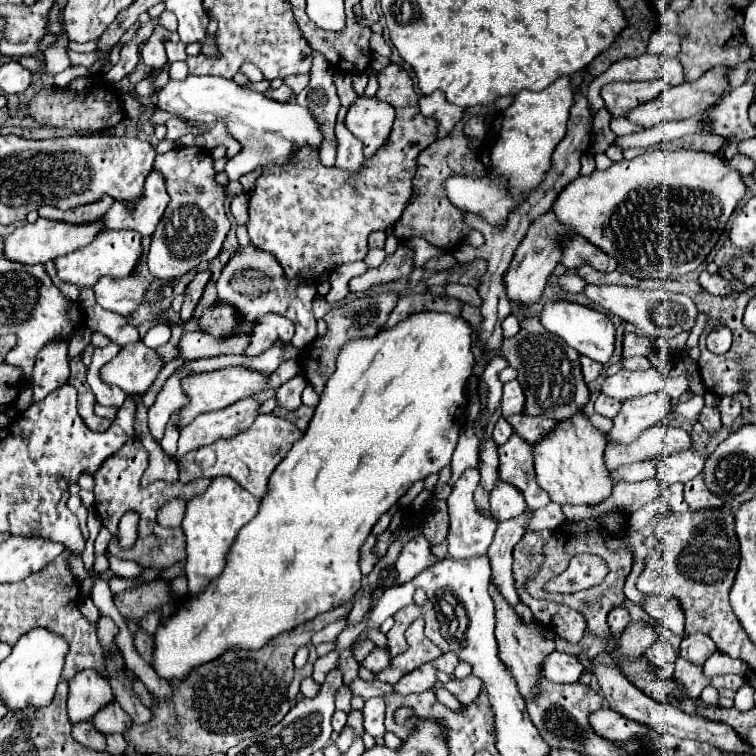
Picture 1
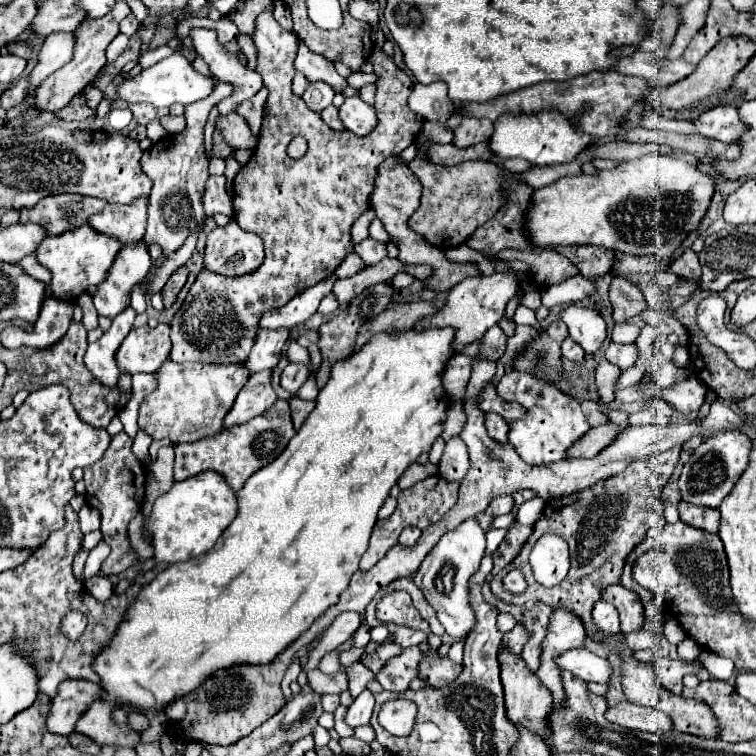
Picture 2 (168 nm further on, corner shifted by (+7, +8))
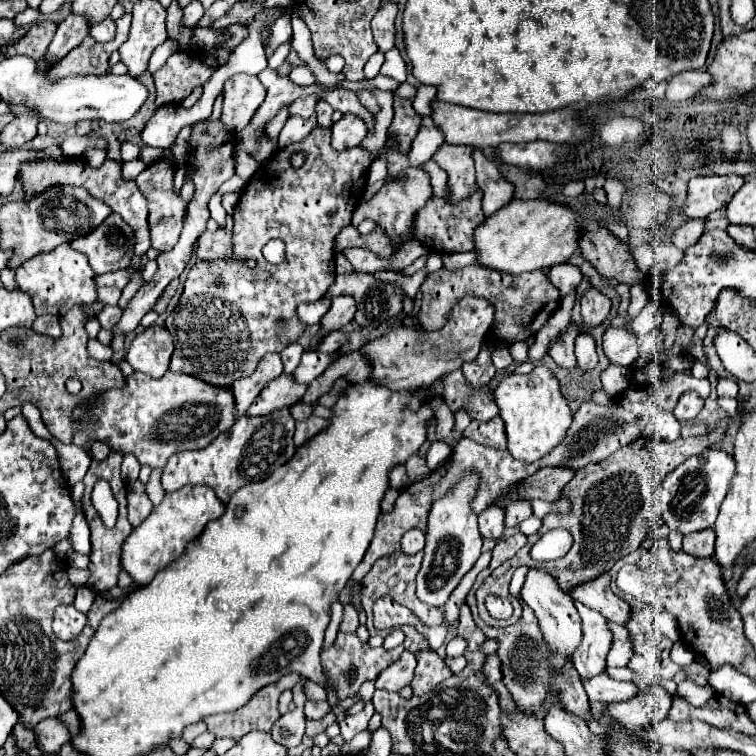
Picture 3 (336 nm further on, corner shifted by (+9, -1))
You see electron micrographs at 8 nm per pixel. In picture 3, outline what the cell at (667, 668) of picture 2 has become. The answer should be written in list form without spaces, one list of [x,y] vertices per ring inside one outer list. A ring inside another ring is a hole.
[[[649,685],[633,699],[609,705],[607,715],[619,721],[625,729],[633,731],[663,721],[667,717],[669,707],[671,707],[671,695],[661,685]]]

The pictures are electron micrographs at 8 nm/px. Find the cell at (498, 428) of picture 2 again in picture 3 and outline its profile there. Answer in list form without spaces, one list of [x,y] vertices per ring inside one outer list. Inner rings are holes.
[[[491,419],[487,423],[483,421],[471,421],[469,427],[463,431],[465,437],[487,445],[487,447],[495,447],[495,449],[505,449],[507,447],[507,439],[505,439],[505,425],[503,419]]]

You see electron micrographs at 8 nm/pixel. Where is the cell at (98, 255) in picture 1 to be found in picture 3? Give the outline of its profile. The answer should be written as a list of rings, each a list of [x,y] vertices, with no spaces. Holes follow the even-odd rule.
[[[63,243],[61,247],[35,255],[33,259],[27,259],[23,267],[17,267],[17,285],[19,289],[27,291],[33,299],[35,313],[37,315],[65,315],[71,307],[81,303],[93,303],[97,299],[97,285],[95,285],[97,273],[89,267],[89,261],[79,251],[73,251],[69,243]]]

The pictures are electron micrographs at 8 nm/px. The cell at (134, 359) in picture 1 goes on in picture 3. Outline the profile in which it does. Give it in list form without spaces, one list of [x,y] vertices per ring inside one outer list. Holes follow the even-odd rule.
[[[147,327],[131,341],[125,361],[137,371],[151,375],[153,379],[163,377],[169,369],[169,357],[173,353],[173,339],[165,327]]]

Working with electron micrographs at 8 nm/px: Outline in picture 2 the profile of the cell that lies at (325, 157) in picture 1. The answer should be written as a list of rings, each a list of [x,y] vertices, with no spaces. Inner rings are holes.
[[[313,82],[313,84],[309,84],[309,88],[305,90],[305,94],[301,98],[311,110],[321,112],[323,108],[327,108],[333,102],[333,96],[335,96],[335,92],[333,92],[333,88],[329,84]]]

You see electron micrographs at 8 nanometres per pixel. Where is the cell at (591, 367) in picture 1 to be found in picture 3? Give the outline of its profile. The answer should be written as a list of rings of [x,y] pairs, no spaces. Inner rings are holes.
[[[569,329],[565,335],[561,335],[561,339],[549,349],[549,355],[553,357],[553,361],[559,365],[559,367],[575,367],[577,365],[577,359],[575,359],[575,353],[573,353],[573,341],[577,337],[577,329]]]

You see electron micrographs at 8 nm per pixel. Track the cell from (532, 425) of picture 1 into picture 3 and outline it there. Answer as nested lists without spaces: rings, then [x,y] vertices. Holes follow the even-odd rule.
[[[451,371],[449,375],[443,377],[445,383],[445,403],[453,413],[459,409],[469,411],[471,419],[477,421],[489,421],[499,417],[497,403],[493,403],[493,393],[489,385],[483,385],[479,391],[469,385],[465,375],[461,371]]]

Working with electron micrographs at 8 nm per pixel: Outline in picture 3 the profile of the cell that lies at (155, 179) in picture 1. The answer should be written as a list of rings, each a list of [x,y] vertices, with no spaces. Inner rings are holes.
[[[111,213],[97,231],[81,239],[73,239],[71,247],[85,253],[95,273],[109,273],[125,269],[133,255],[133,229],[121,219],[121,215]]]

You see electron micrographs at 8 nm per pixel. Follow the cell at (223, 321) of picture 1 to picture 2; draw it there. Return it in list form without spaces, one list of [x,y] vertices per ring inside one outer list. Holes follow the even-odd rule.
[[[273,8],[261,12],[255,20],[253,42],[257,48],[257,72],[263,76],[263,84],[269,88],[265,118],[261,126],[259,146],[245,166],[241,166],[233,184],[233,210],[235,222],[247,230],[263,238],[265,260],[263,264],[241,278],[227,278],[203,268],[197,274],[195,284],[191,286],[183,306],[171,320],[171,360],[173,362],[211,362],[211,364],[243,364],[255,344],[259,320],[267,310],[285,306],[293,296],[303,292],[305,288],[315,286],[317,282],[329,278],[335,268],[343,262],[343,258],[353,250],[351,244],[351,226],[355,218],[359,218],[369,208],[369,194],[373,190],[373,178],[377,174],[377,166],[389,156],[397,156],[409,144],[415,142],[417,134],[423,128],[423,118],[415,114],[407,106],[407,98],[413,90],[413,80],[395,66],[391,58],[383,54],[383,50],[373,50],[371,62],[375,72],[379,74],[375,110],[377,110],[377,126],[371,134],[357,138],[355,134],[345,134],[331,130],[317,112],[309,110],[307,104],[291,92],[291,80],[295,76],[293,60],[297,56],[299,40],[295,34],[283,30],[279,22],[273,18]],[[293,136],[303,136],[309,142],[309,150],[301,160],[293,160],[287,156],[287,144]]]

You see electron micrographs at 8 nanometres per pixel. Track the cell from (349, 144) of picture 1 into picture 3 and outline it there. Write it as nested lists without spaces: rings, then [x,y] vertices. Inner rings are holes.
[[[317,101],[315,113],[317,113],[317,123],[319,123],[323,129],[331,129],[331,125],[333,125],[333,119],[331,119],[333,109],[331,109],[331,105],[325,103],[325,101]]]

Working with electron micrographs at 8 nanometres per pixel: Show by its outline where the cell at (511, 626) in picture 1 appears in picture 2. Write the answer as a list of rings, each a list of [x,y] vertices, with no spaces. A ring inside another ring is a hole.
[[[501,650],[499,664],[501,664],[501,682],[505,688],[505,712],[507,712],[509,722],[525,726],[529,732],[537,734],[541,740],[549,738],[547,716],[551,714],[553,702],[551,702],[551,694],[547,694],[547,688],[539,682],[539,678],[535,678],[535,672],[527,670],[527,666],[519,654]]]

